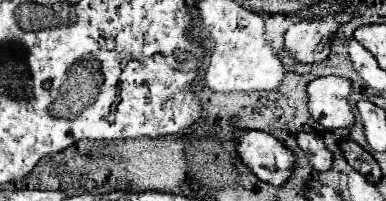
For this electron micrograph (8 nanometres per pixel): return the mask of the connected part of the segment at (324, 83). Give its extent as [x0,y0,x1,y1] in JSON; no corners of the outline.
[307,76,353,128]

